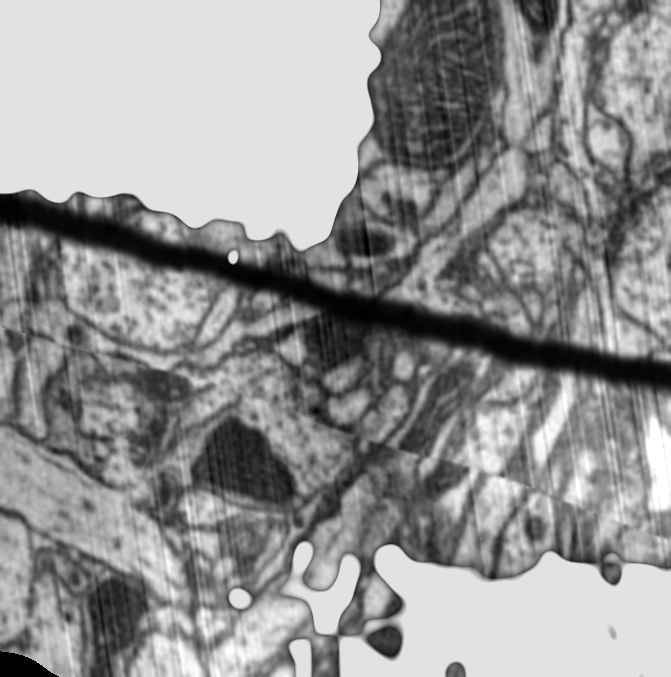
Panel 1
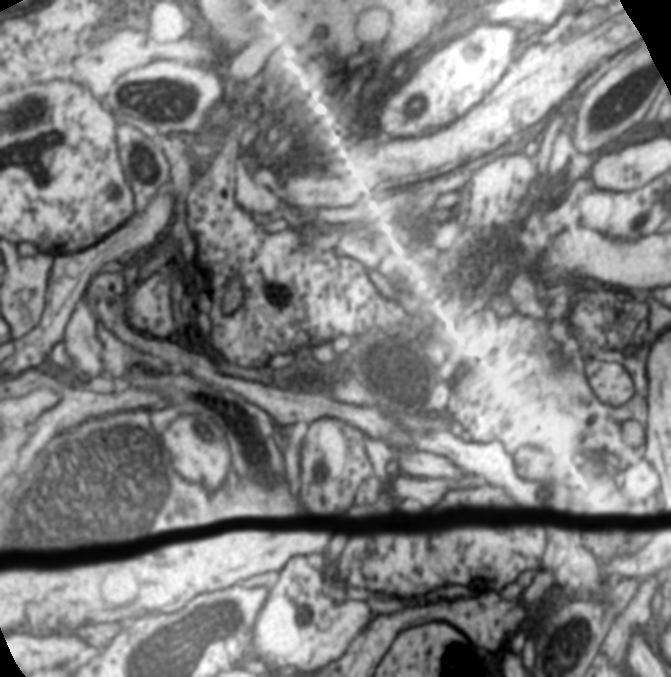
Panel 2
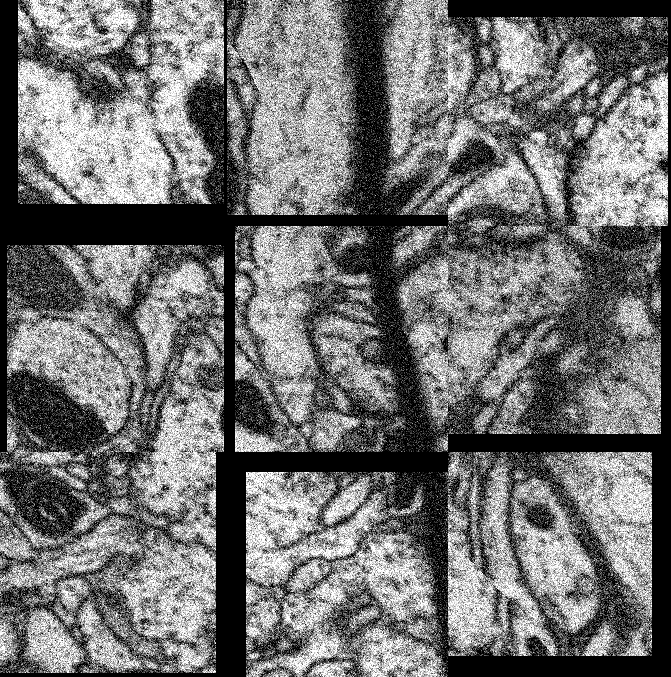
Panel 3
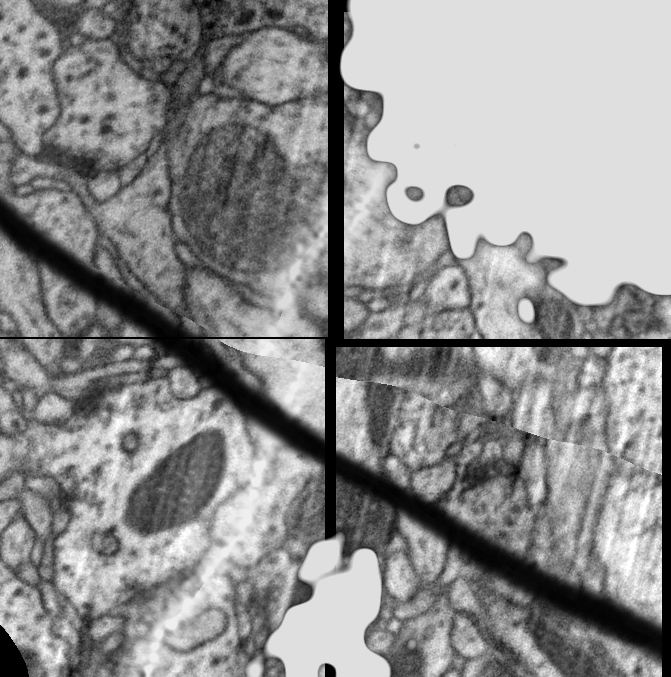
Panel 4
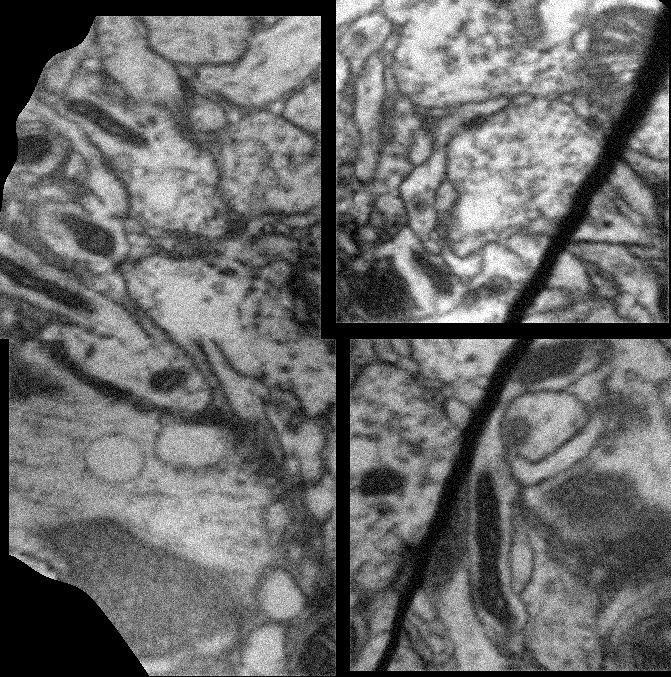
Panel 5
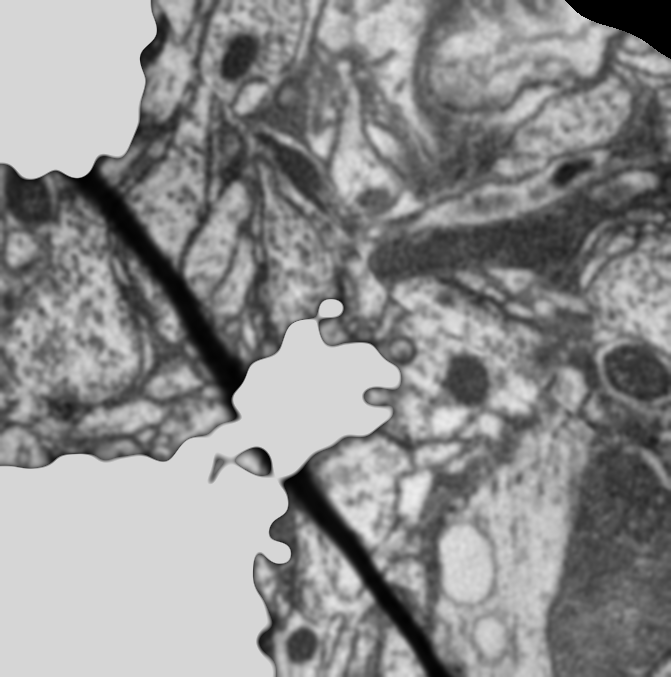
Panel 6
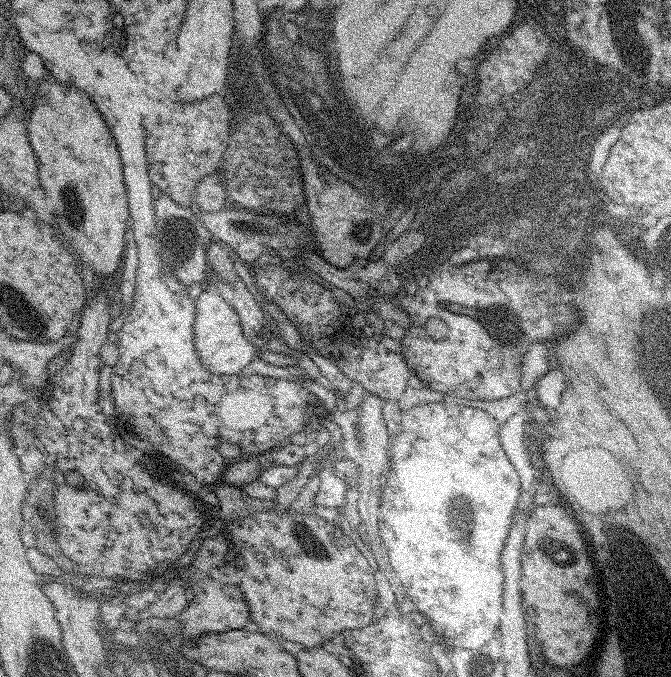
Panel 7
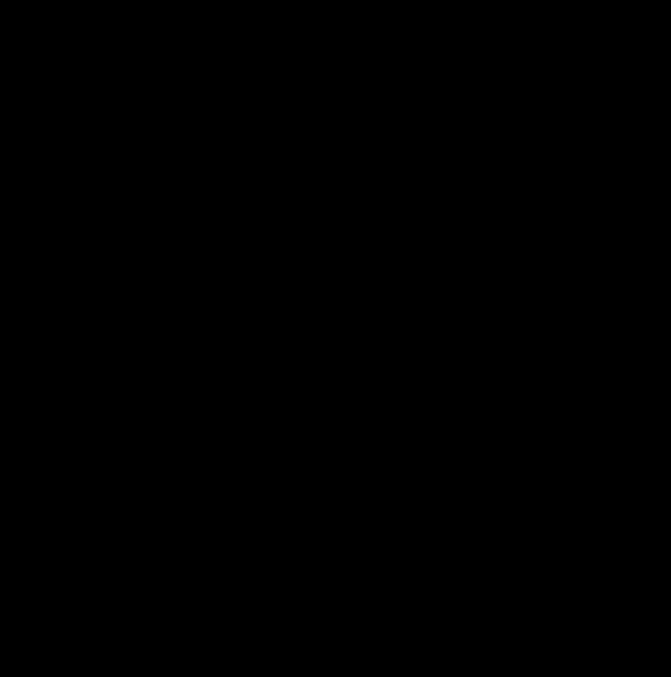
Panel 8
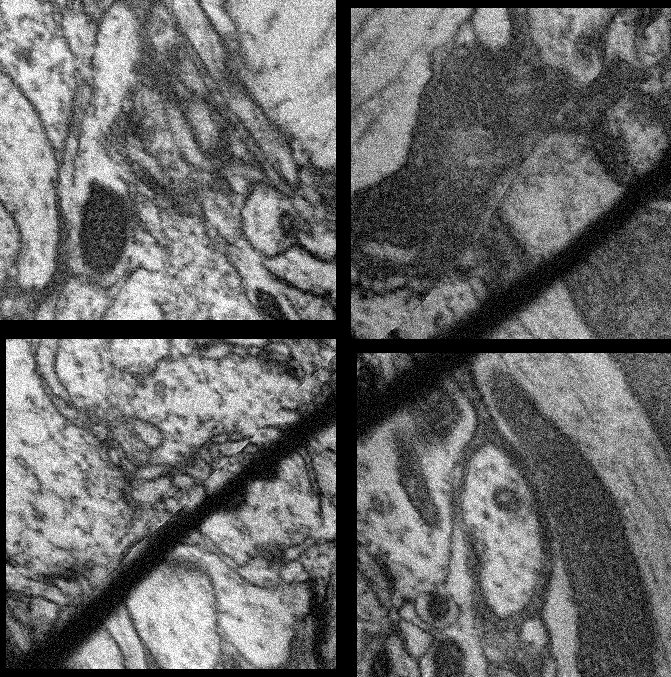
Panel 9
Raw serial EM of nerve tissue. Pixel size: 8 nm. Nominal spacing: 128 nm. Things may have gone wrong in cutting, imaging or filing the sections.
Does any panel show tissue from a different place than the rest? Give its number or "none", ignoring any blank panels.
4

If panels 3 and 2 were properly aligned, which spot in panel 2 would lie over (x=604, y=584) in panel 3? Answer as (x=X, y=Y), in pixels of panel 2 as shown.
(x=464, y=35)

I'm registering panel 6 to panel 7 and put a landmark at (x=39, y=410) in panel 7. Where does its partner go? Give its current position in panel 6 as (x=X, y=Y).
(x=54, y=189)

